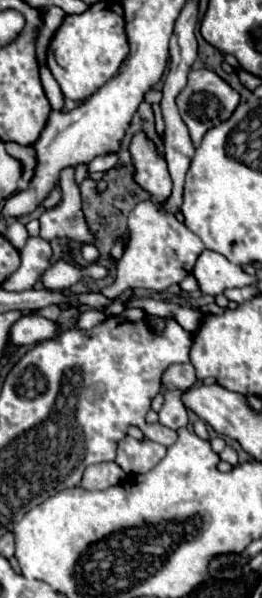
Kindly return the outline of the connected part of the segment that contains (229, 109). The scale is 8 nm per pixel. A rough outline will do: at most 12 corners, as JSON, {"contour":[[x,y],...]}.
{"contour":[[207,69],[177,95],[195,147],[227,121],[239,93]]}

